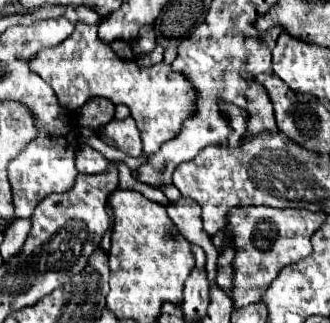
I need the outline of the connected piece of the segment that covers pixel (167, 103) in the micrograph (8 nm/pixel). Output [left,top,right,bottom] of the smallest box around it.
[31,24,193,154]

